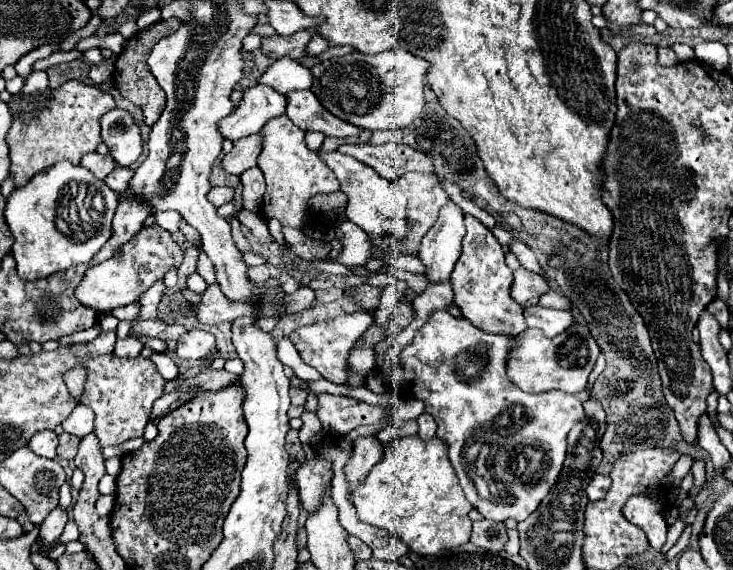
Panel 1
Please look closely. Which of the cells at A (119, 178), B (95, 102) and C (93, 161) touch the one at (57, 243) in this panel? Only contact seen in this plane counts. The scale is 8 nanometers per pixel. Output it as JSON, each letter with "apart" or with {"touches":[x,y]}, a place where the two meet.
{"A":{"touches":[109,187]},"B":{"touches":[47,168]},"C":{"touches":[91,172]}}

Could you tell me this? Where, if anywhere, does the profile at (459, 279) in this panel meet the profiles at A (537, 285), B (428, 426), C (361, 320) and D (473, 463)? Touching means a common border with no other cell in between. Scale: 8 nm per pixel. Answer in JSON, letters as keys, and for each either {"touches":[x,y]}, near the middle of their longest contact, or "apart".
{"A":{"touches":[510,291]},"B":"apart","C":"apart","D":{"touches":[484,330]}}

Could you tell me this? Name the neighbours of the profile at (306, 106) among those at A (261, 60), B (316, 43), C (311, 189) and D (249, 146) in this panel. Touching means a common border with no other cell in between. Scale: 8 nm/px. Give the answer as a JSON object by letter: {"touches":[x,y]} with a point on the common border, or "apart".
{"A":"apart","B":"apart","C":{"touches":[293,123]},"D":"apart"}

